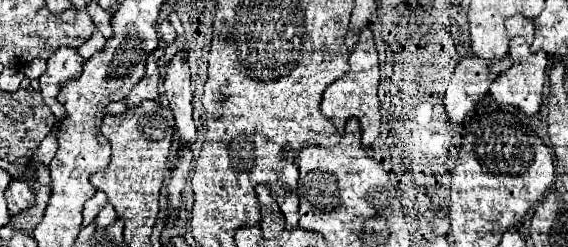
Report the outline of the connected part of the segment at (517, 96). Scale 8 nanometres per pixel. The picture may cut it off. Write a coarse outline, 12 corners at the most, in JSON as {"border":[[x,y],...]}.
{"border":[[506,20],[512,68],[490,88],[496,104],[536,116],[546,52],[530,52],[534,22]]}

